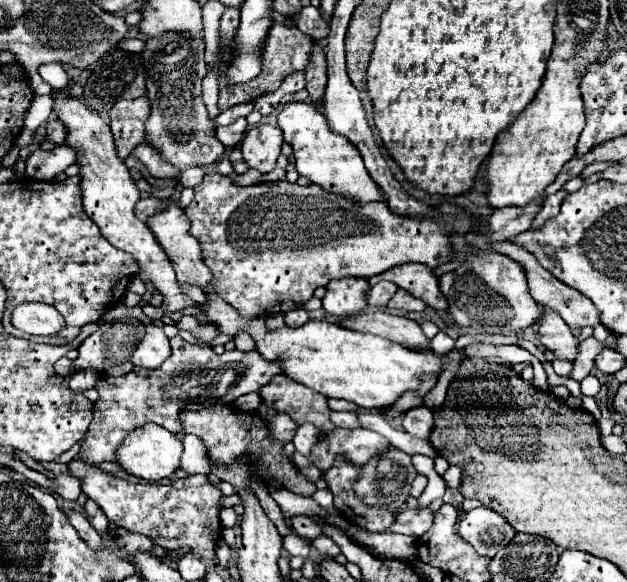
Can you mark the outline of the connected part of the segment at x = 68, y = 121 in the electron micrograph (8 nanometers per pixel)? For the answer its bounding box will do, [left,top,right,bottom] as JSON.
[52,89,194,311]

